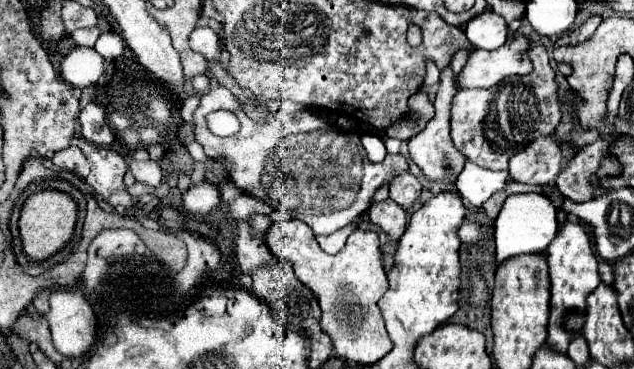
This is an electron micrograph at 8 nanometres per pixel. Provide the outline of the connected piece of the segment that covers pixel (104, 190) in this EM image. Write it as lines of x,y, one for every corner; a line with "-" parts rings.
75,137
73,145
77,145
91,163
87,183
95,193
99,193
101,197
109,197
117,189
123,189
123,175
127,171
127,165
119,153
115,153
113,149
91,145
81,137

